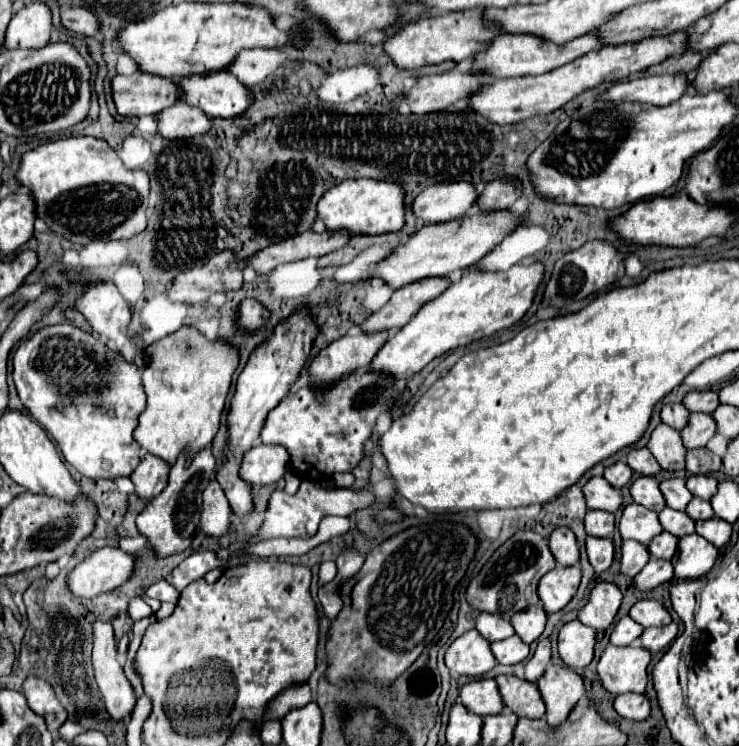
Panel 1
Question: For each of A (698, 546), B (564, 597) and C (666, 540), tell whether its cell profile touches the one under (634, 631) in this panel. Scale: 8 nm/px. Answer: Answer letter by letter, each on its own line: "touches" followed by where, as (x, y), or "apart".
A: apart
B: apart
C: apart

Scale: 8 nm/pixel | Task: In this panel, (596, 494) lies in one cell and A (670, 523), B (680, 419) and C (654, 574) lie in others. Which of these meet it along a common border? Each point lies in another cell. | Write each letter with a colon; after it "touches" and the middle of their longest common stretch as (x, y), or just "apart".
A: apart
B: apart
C: apart

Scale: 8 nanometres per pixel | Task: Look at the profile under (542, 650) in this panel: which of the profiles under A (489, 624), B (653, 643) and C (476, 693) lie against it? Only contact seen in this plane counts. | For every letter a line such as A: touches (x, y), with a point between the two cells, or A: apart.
A: apart
B: apart
C: apart

